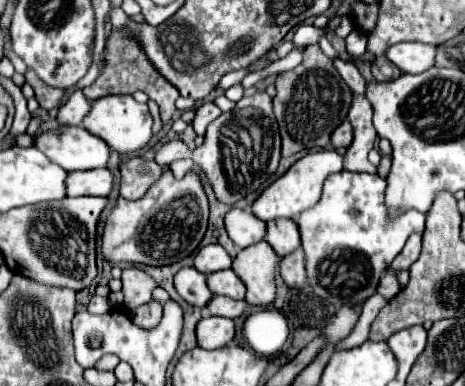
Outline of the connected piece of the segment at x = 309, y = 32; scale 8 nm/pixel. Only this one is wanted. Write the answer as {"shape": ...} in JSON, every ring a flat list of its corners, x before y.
{"shape":[[302,23,298,29,296,29,296,35,292,37,292,43,296,47,306,47,310,43,318,43,320,39,320,29,314,27,314,25,308,25,308,23]]}

